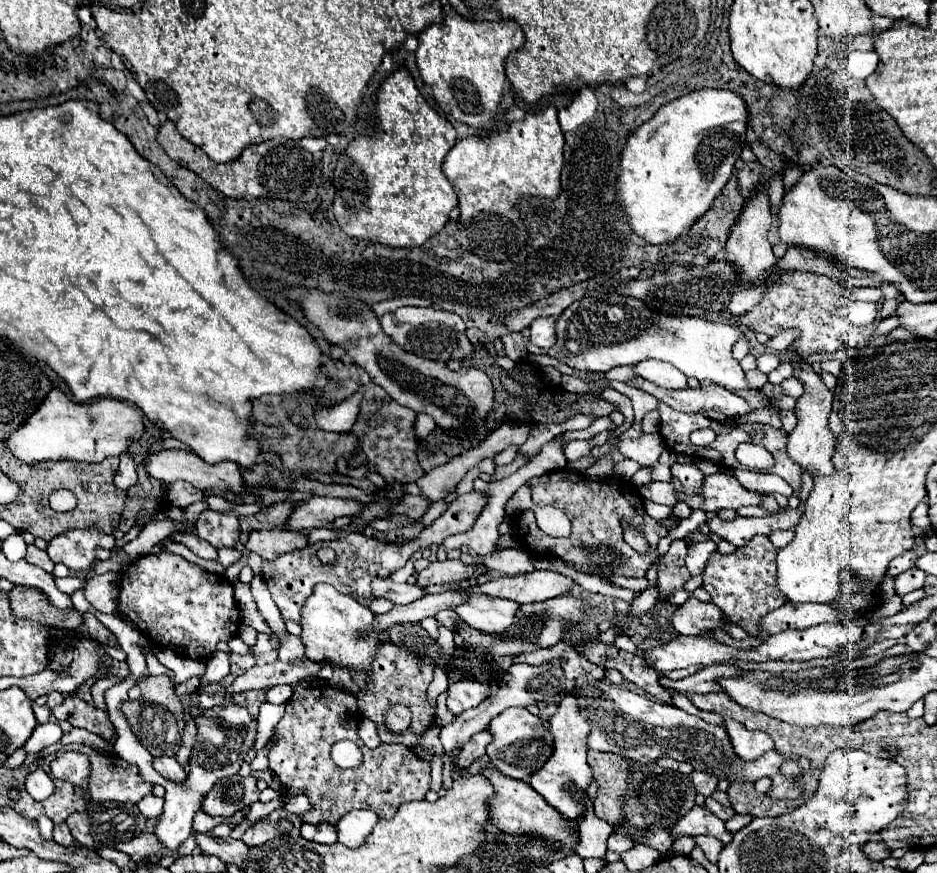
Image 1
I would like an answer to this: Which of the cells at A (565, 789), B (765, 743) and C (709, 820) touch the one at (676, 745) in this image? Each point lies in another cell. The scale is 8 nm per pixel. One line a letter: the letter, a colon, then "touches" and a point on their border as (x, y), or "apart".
A: touches (583, 717)
B: touches (734, 748)
C: apart

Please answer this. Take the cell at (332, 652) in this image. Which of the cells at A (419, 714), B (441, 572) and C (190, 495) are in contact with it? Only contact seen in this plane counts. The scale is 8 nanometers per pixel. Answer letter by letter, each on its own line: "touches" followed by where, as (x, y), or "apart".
A: touches (375, 656)
B: apart
C: apart

